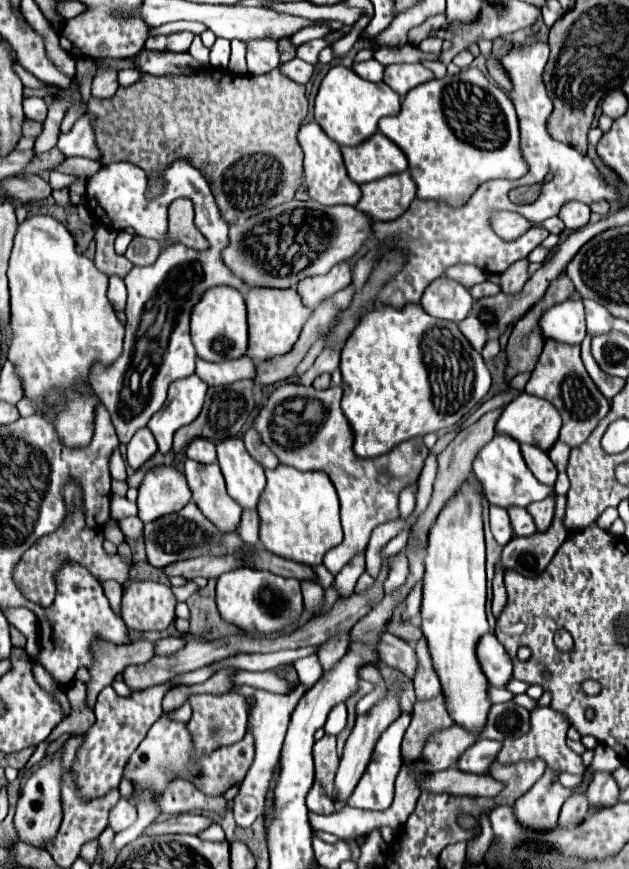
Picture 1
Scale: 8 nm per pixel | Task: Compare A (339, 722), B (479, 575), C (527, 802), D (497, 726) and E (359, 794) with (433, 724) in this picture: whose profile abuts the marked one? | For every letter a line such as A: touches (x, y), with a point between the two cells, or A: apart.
A: apart
B: touches (446, 708)
C: apart
D: apart
E: touches (403, 736)

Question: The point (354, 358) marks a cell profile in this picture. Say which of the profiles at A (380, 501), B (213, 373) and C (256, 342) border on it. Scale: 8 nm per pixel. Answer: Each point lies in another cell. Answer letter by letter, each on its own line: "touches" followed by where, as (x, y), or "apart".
A: touches (353, 434)
B: apart
C: apart

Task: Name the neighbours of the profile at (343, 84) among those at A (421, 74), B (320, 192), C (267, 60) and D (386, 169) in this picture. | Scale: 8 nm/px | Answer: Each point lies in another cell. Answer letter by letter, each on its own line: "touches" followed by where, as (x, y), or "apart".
A: touches (392, 89)
B: touches (327, 134)
C: apart
D: touches (361, 142)

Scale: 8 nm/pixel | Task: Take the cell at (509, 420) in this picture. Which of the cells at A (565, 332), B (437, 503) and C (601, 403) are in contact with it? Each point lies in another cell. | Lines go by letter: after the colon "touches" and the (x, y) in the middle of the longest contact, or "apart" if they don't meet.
A: apart
B: touches (497, 420)
C: touches (553, 405)

